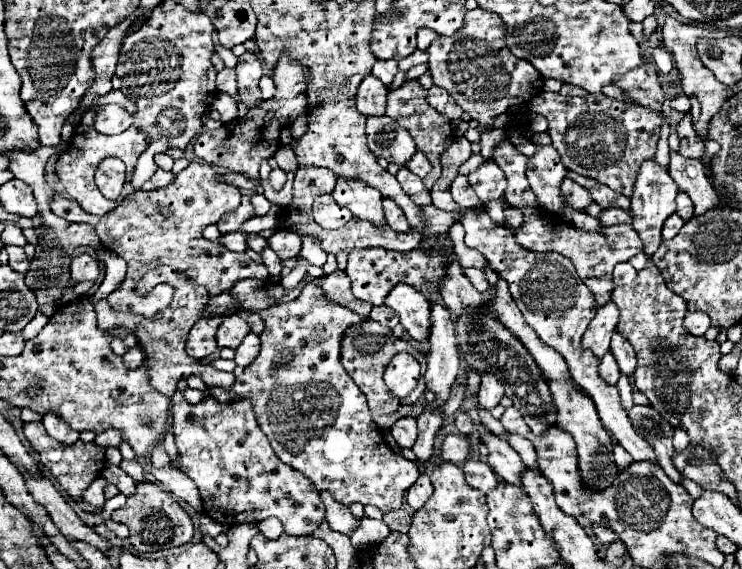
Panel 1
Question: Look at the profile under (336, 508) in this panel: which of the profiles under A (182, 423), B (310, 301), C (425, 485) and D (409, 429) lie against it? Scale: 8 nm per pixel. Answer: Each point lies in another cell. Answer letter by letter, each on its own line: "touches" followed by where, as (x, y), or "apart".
A: touches (323, 504)
B: touches (334, 498)
C: apart
D: apart

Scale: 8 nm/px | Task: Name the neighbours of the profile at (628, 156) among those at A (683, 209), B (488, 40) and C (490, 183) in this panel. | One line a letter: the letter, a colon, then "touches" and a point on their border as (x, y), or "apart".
A: apart
B: touches (533, 97)
C: apart

